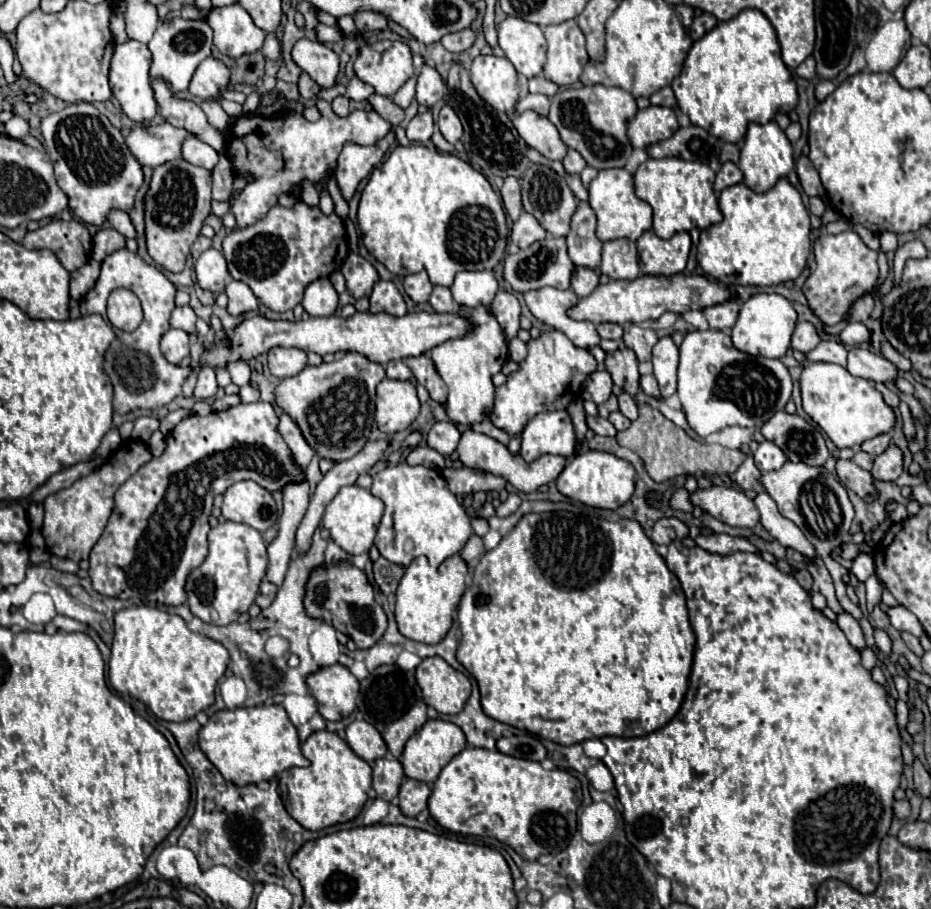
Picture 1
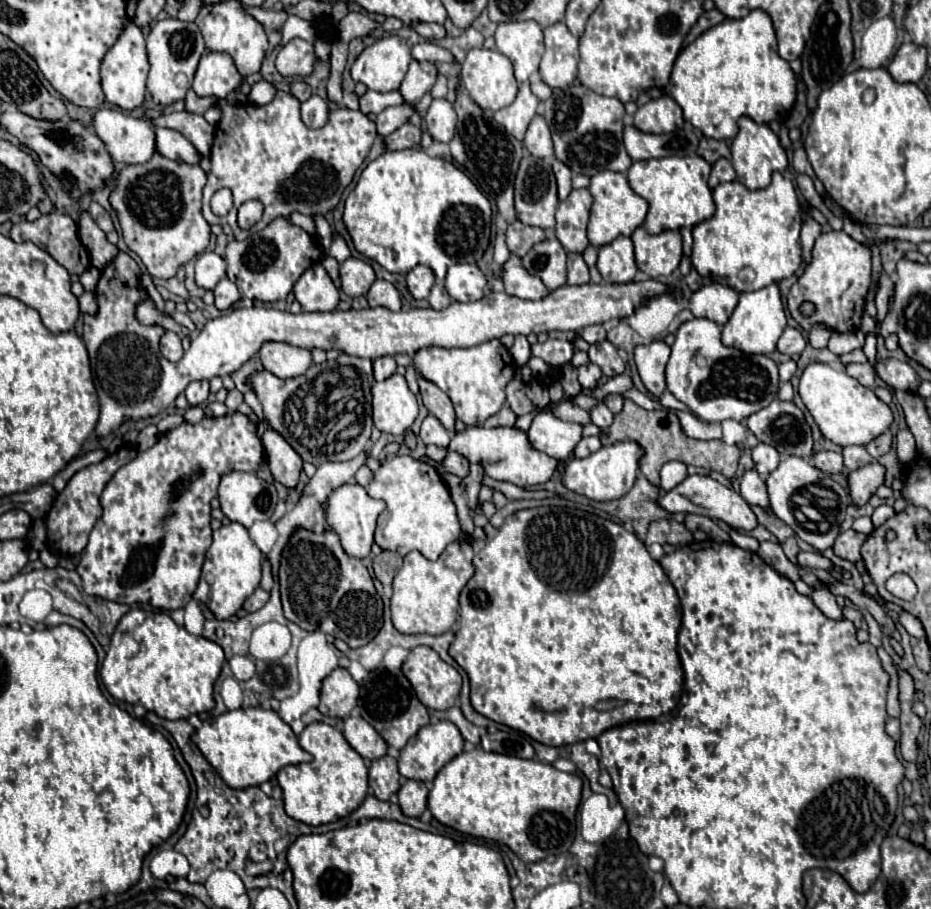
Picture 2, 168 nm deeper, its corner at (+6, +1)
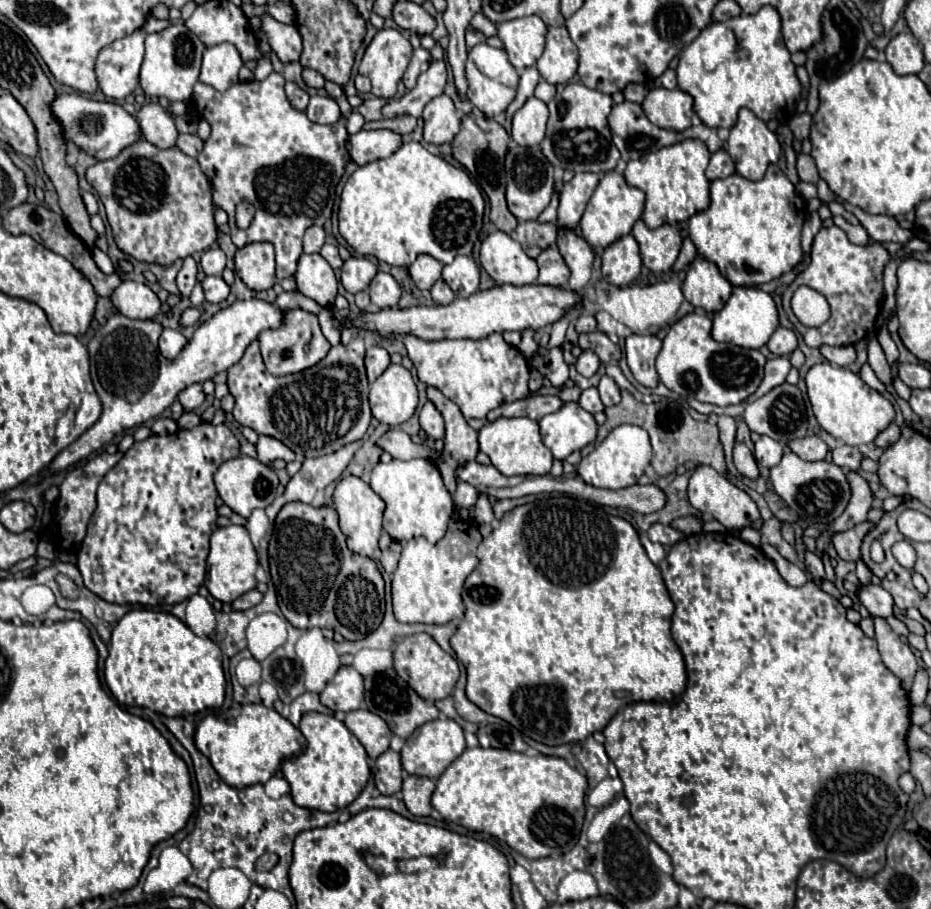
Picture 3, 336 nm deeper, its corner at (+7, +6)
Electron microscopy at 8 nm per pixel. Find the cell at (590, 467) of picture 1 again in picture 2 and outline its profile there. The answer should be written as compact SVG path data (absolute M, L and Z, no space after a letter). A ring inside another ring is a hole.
M624 441L618 445L610 445L610 447L602 447L596 453L590 453L584 459L574 457L562 475L562 483L578 493L584 495L588 499L594 501L616 501L620 497L624 497L634 481L636 481L636 471L638 471L638 459L642 457L642 449L638 449L638 445L634 445L634 441Z

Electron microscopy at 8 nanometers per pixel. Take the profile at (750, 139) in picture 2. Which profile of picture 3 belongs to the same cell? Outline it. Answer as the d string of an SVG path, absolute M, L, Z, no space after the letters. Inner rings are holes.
M741 108L737 124L727 138L727 152L735 160L737 174L747 180L761 180L767 166L779 160L781 144L763 120L749 108Z

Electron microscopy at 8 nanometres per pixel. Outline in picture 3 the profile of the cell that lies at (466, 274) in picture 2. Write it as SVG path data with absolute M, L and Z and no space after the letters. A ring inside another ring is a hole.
M457 256L451 264L443 266L443 280L449 284L449 288L453 288L453 292L459 298L465 298L465 296L471 296L473 292L477 292L477 288L479 288L479 268L471 256Z

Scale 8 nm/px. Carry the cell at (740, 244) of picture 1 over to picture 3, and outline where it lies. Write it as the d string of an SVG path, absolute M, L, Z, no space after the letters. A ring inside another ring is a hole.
M769 164L765 178L753 182L739 174L711 182L711 204L707 210L689 218L689 236L697 246L697 254L713 260L721 274L733 286L759 286L789 272L801 260L801 226L807 216L805 200L795 192L785 172L777 164Z

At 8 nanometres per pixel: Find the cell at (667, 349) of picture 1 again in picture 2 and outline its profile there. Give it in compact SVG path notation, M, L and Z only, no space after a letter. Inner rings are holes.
M656 339L648 345L638 345L638 349L634 351L634 361L642 377L642 383L654 397L660 397L666 391L668 357L670 347L662 339Z

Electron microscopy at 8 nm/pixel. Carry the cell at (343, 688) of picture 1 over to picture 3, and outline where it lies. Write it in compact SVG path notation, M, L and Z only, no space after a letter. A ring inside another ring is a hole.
M341 666L337 676L321 692L321 702L333 712L359 710L363 698L365 698L363 676L351 666Z

